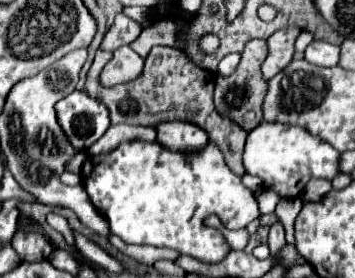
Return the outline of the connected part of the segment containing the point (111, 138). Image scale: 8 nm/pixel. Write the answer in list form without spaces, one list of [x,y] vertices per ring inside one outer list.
[[[118,124],[111,125],[106,133],[88,149],[89,155],[109,153],[124,141],[132,139],[142,139],[142,141],[154,141],[156,139],[156,129],[144,127],[144,125]]]

